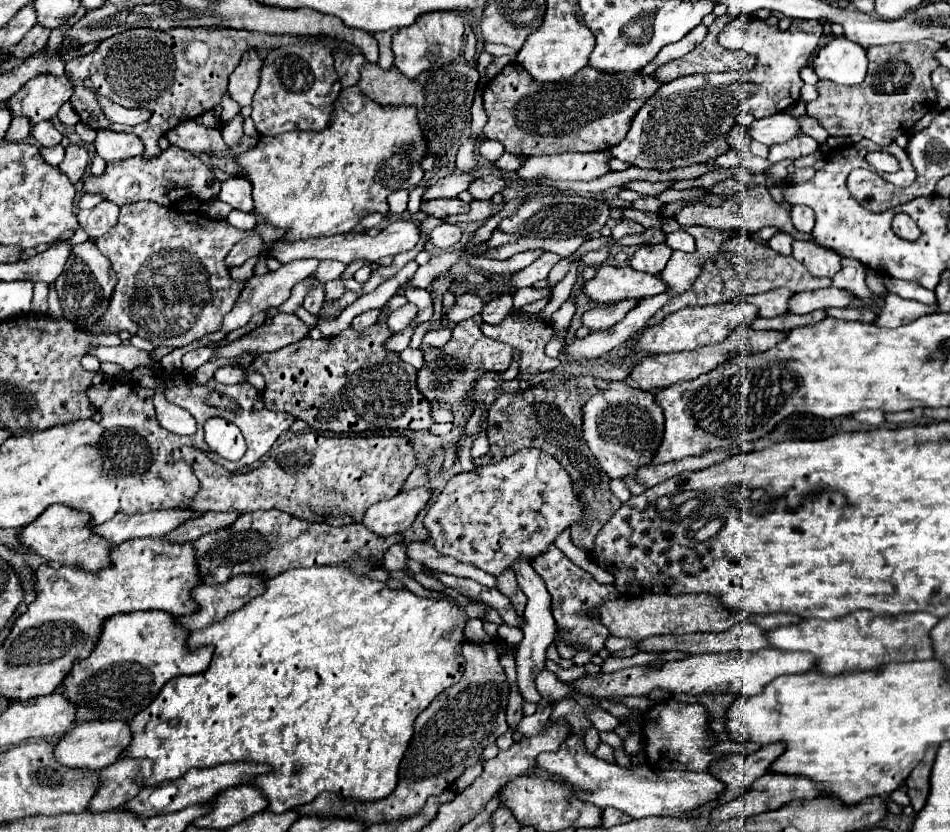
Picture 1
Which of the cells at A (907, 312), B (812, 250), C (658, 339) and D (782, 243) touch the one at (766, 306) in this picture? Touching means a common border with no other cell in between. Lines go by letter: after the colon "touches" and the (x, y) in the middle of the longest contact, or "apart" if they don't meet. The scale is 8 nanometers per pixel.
A: apart
B: apart
C: touches (750, 303)
D: apart

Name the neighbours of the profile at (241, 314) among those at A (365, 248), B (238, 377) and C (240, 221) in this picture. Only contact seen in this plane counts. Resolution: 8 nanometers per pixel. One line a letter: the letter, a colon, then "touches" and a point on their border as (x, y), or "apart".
A: touches (302, 258)
B: apart
C: apart

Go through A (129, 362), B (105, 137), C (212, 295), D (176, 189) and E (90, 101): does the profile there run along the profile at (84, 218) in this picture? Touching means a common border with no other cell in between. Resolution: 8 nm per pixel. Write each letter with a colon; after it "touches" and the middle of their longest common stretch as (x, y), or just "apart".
A: apart
B: apart
C: touches (112, 226)
D: touches (113, 202)
E: apart

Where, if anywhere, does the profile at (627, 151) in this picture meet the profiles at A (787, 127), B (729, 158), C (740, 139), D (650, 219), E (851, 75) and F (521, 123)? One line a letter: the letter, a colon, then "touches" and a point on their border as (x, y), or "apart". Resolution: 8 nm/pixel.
A: touches (772, 114)
B: touches (721, 154)
C: touches (729, 133)
D: apart
E: touches (812, 56)
F: touches (633, 119)

